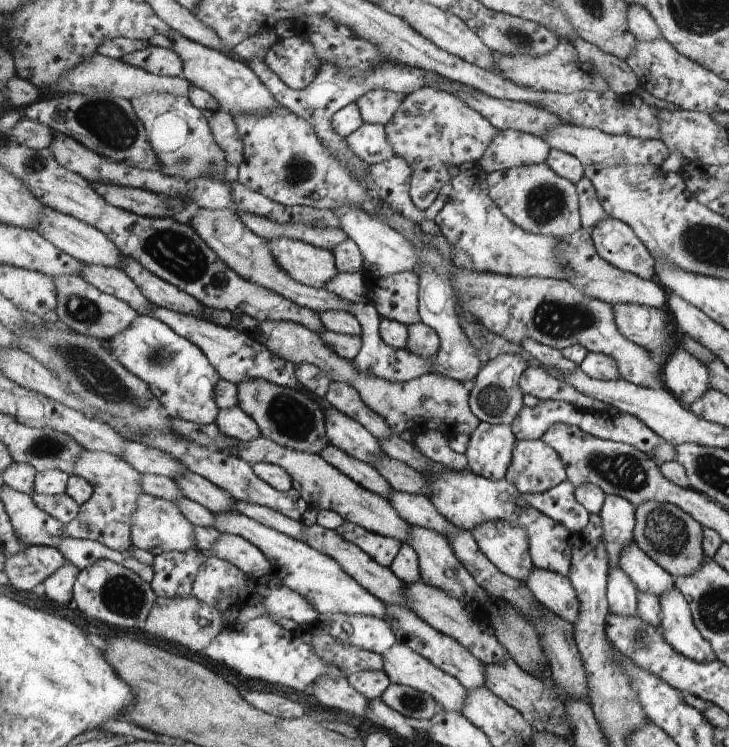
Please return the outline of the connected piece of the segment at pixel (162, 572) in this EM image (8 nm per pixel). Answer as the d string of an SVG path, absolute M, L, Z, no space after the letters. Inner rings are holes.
M199 549L160 554L154 557L155 576L151 586L159 597L191 596L203 560Z

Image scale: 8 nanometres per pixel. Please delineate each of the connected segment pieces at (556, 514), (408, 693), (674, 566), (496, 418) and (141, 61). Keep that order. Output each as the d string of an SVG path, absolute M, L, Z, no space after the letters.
M569 480L542 493L522 495L532 507L564 524L575 536L588 527L591 512L577 500L576 486Z
M391 683L381 698L387 706L400 712L403 716L419 720L421 718L431 720L439 708L442 708L429 693L397 683Z
M647 501L637 507L638 524L634 530L635 542L668 573L686 577L697 573L706 560L704 551L704 526L680 506L671 503Z
M503 353L497 358L486 360L470 391L471 408L482 421L491 424L512 424L519 411L525 406L525 394L520 387L520 380L527 367L529 367L528 362L520 354Z
M149 45L124 56L123 61L155 74L181 77L184 71L183 59L173 48Z

